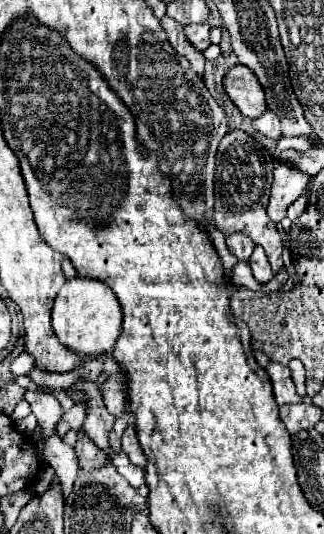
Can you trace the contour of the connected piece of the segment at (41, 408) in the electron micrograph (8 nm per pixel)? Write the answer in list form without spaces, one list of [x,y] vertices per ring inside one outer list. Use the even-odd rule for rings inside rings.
[[[27,391],[23,399],[31,403],[31,409],[39,421],[39,427],[43,427],[43,431],[51,435],[57,421],[61,419],[59,401],[49,393],[35,393],[35,391]]]

